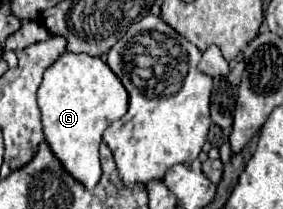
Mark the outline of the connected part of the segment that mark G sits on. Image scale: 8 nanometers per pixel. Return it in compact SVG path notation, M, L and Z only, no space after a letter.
M62 54L46 72L38 88L44 136L52 154L66 172L84 188L94 188L100 180L100 142L104 130L128 110L128 94L116 74L100 58L88 54Z

